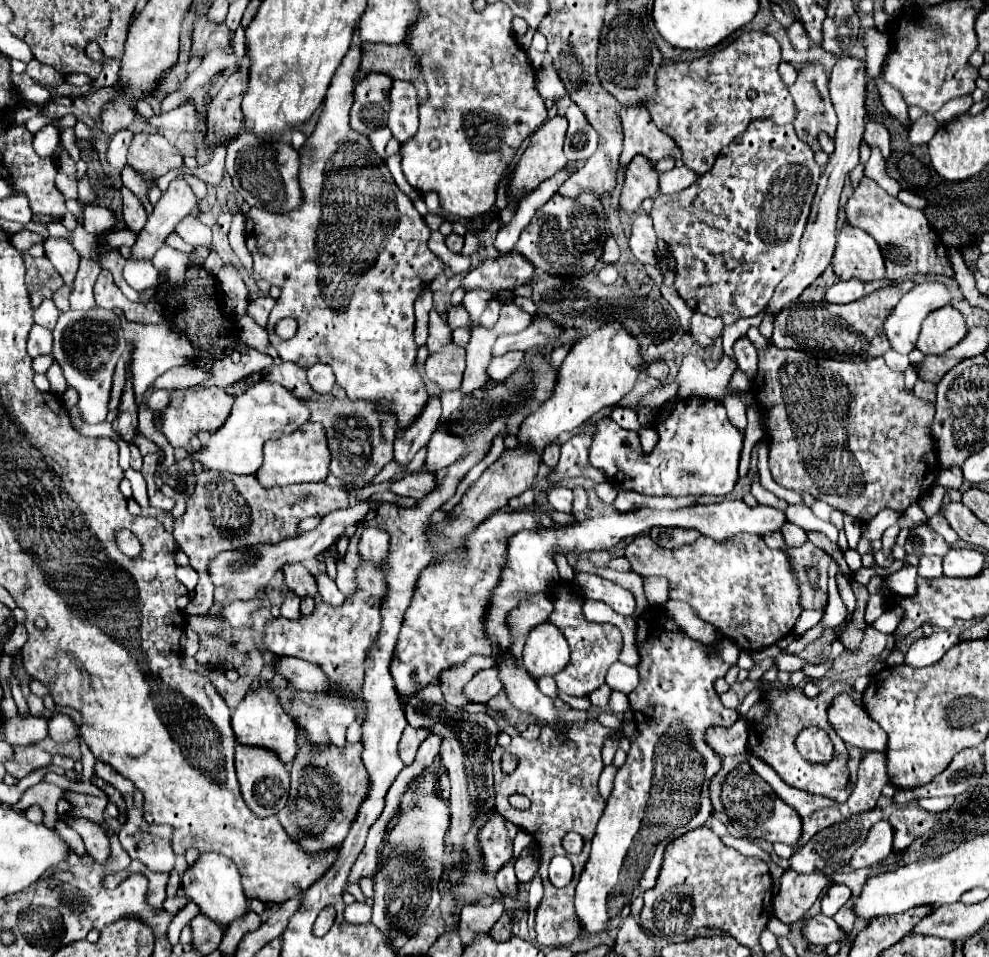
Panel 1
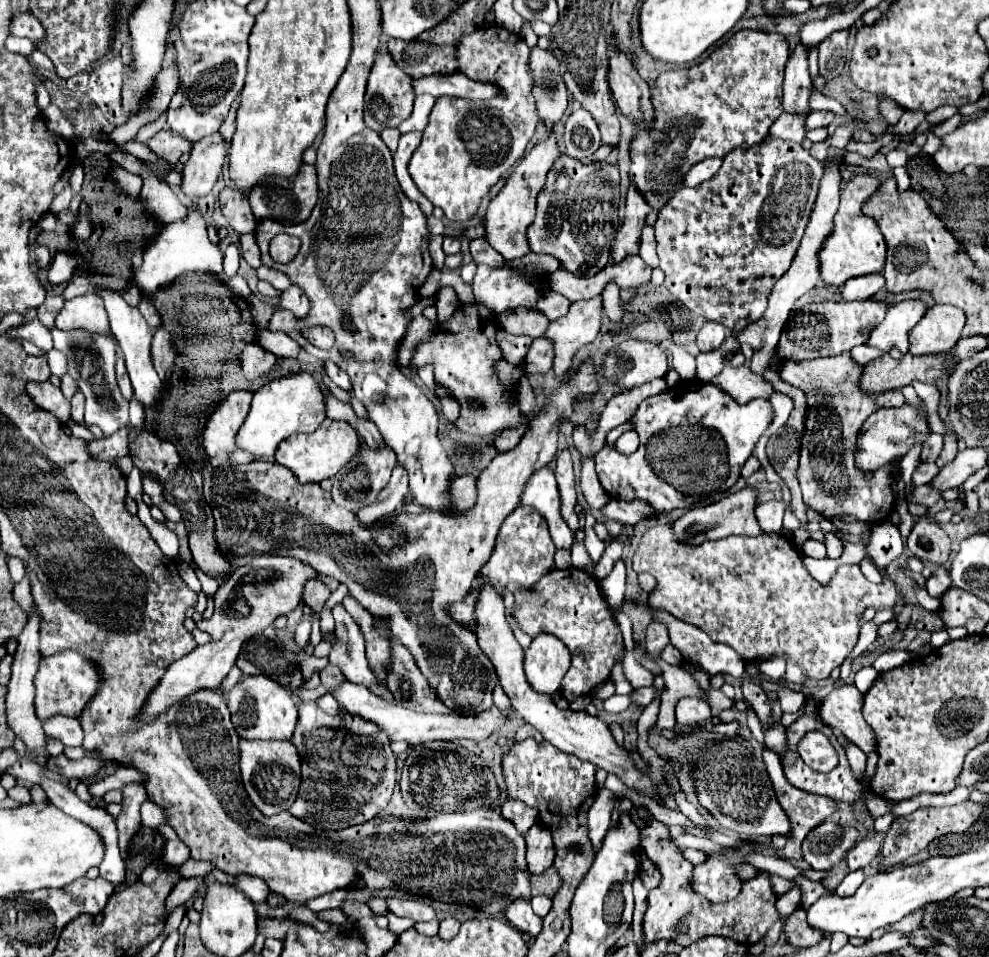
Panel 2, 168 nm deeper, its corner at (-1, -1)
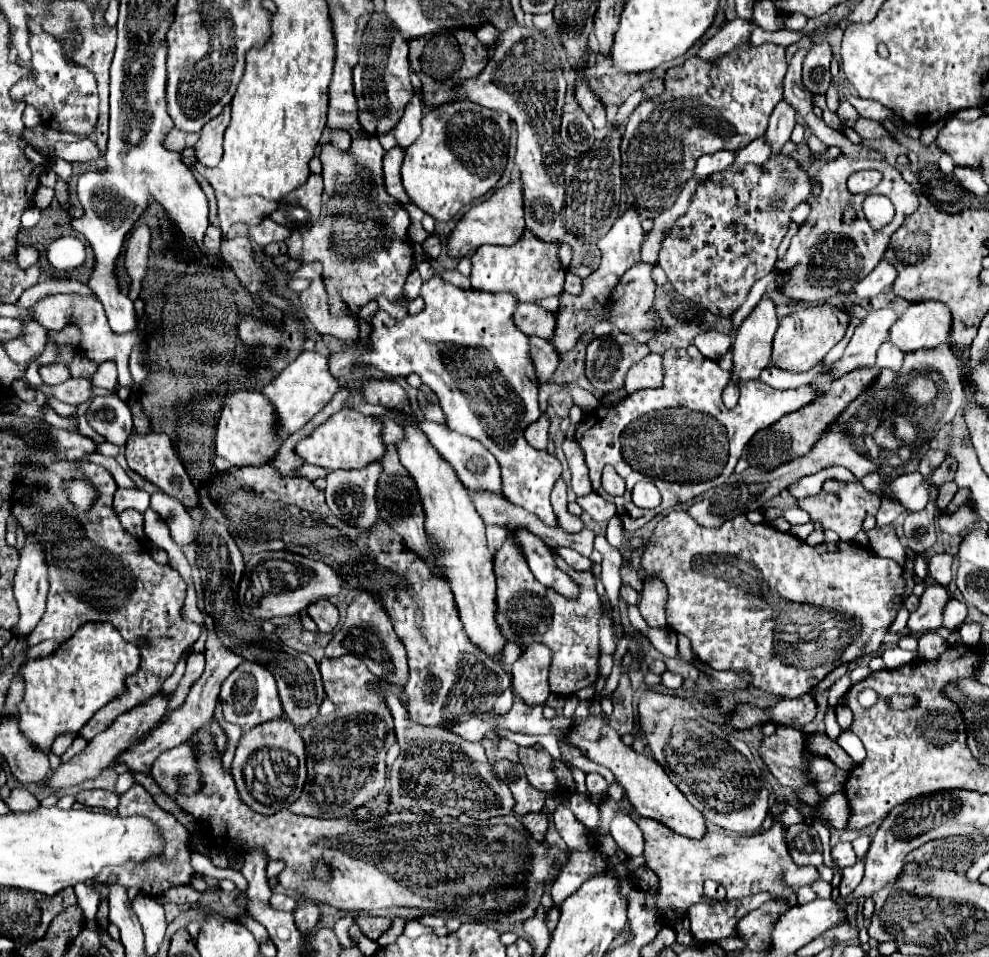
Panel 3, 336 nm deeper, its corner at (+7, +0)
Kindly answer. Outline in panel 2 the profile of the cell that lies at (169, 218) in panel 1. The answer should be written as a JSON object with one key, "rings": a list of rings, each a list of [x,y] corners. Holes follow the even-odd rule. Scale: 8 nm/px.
{"rings":[[[210,134],[192,146],[190,160],[184,166],[180,184],[180,192],[190,202],[206,196],[212,190],[216,178],[222,172],[224,154],[226,146],[220,134]]]}

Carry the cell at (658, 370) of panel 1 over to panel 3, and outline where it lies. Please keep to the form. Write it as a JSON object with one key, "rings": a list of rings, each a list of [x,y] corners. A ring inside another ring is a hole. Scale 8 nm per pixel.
{"rings":[[[608,333],[588,343],[586,377],[594,389],[604,393],[618,391],[624,385],[628,369],[650,353],[648,345],[632,341],[626,333]]]}

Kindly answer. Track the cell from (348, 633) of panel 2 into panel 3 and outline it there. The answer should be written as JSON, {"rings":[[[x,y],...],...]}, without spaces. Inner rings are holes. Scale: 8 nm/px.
{"rings":[[[388,693],[386,701],[394,717],[396,739],[400,745],[400,757],[390,767],[390,801],[394,811],[424,809],[440,817],[458,817],[464,813],[474,819],[512,813],[514,797],[508,785],[494,777],[480,741],[466,741],[460,735],[438,727],[410,725],[400,699]]]}

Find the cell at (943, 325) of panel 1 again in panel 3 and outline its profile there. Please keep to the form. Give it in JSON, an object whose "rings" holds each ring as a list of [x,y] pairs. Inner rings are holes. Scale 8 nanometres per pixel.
{"rings":[[[940,301],[910,303],[890,329],[890,341],[902,351],[910,353],[922,347],[938,347],[946,343],[952,325],[948,305]]]}

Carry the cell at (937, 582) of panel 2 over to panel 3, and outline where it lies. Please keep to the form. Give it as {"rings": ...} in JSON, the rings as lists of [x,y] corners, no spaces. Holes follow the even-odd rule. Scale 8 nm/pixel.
{"rings":[[[930,585],[926,587],[924,595],[920,597],[920,607],[910,613],[908,629],[910,631],[938,631],[942,627],[942,613],[944,605],[948,603],[946,587],[942,585]]]}

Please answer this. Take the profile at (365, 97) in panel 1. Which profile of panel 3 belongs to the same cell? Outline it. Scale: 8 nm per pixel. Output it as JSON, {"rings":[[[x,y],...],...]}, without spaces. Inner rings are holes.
{"rings":[[[374,11],[360,45],[360,61],[352,71],[354,95],[358,99],[358,121],[368,135],[384,135],[396,127],[404,107],[412,97],[410,83],[410,61],[408,61],[408,39],[384,17],[384,13]]]}

